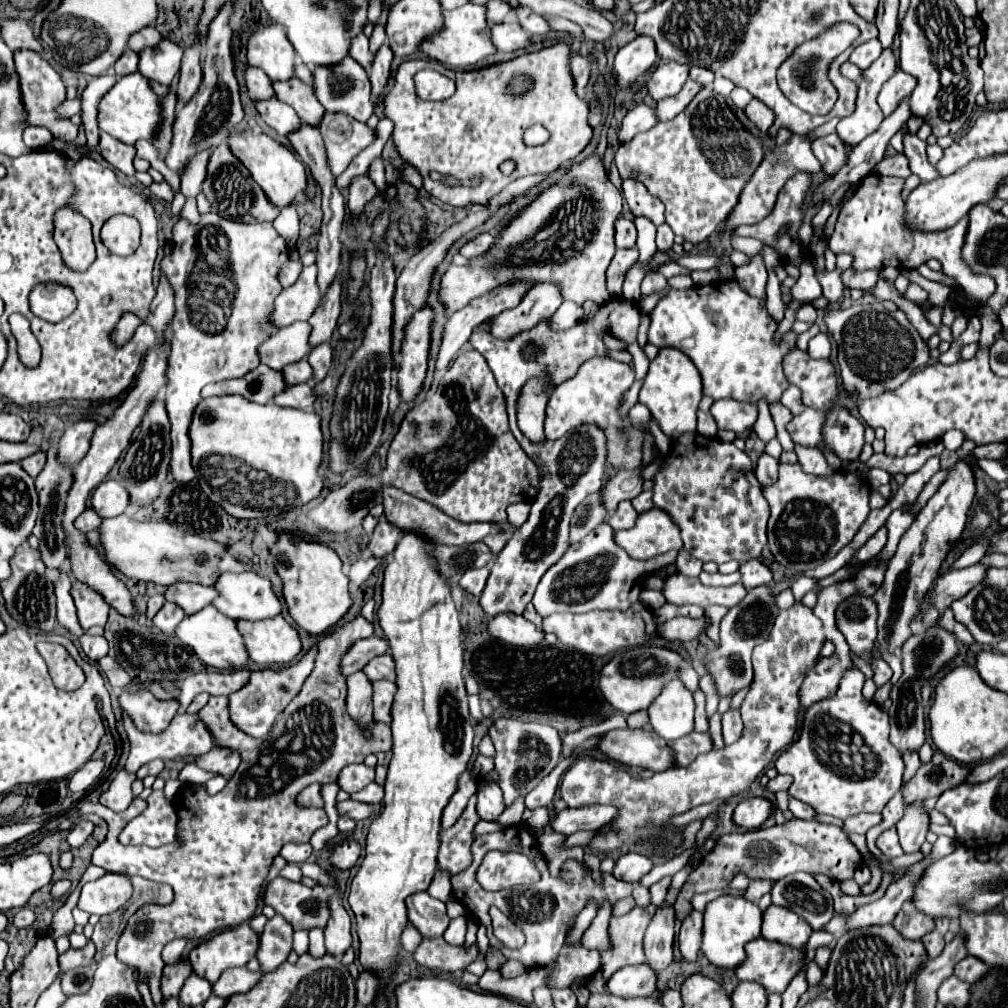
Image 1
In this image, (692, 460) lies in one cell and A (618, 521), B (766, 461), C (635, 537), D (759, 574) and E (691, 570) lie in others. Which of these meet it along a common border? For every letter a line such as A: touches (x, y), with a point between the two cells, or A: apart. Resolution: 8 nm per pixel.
A: apart
B: touches (757, 478)
C: touches (672, 522)
D: touches (750, 559)
E: touches (692, 556)

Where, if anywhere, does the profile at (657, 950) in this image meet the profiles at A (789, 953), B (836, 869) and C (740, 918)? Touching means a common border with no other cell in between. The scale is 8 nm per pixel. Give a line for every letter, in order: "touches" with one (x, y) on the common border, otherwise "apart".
A: apart
B: touches (675, 910)
C: apart

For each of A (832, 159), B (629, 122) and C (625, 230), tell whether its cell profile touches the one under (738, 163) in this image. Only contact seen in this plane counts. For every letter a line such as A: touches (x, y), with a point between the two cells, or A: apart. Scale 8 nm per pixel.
A: apart
B: touches (638, 133)
C: apart

